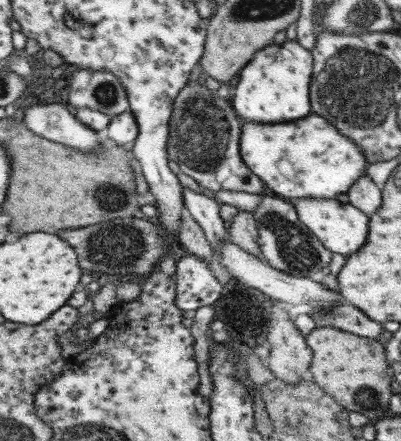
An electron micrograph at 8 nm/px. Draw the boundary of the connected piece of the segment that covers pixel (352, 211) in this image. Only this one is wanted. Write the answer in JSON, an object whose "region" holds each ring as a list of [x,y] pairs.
{"region":[[[298,198],[293,205],[298,213],[298,219],[332,253],[340,253],[346,257],[364,245],[366,235],[368,235],[368,217],[357,207],[349,203],[340,203],[336,199],[308,198]]]}

